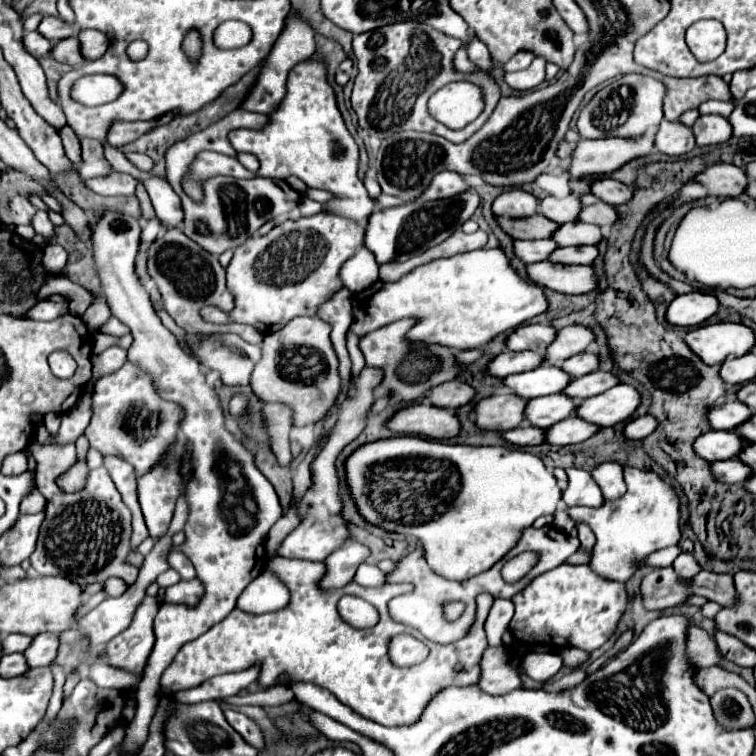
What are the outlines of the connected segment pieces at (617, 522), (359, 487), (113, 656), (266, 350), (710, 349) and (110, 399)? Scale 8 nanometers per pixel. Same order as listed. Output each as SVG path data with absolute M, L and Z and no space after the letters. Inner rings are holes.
M624 467L624 481L628 485L626 495L616 501L606 501L600 509L564 507L574 523L586 523L596 535L590 569L594 569L598 577L620 583L632 577L638 559L644 559L658 549L676 545L680 539L680 503L676 491L656 473L634 467Z
M392 437L392 439L384 439L384 441L374 441L374 443L368 443L368 445L362 445L362 447L360 447L360 449L358 449L358 451L356 451L356 453L352 453L352 455L350 455L350 457L348 457L348 461L346 461L346 477L348 477L348 485L350 485L350 491L352 491L352 495L354 495L354 499L356 499L356 503L358 503L358 509L360 509L360 513L362 513L362 515L364 515L364 517L366 517L366 519L368 519L368 521L370 521L370 523L374 523L374 525L380 525L380 527L384 527L384 529L386 529L386 531L396 531L396 533L402 533L402 535L410 535L410 537L416 537L416 539L420 539L420 543L422 543L422 547L424 547L424 551L426 551L426 559L428 559L428 565L430 565L430 567L432 567L432 569L434 569L434 571L436 571L436 573L438 573L438 575L442 575L442 577L448 577L448 579L456 579L456 581L464 581L464 579L468 579L468 577L474 577L474 575L478 575L478 573L482 573L482 571L486 571L486 569L490 569L490 567L492 567L492 565L494 565L494 563L496 563L496 561L498 561L498 559L502 559L502 555L506 555L506 553L508 553L508 551L510 551L510 549L512 549L512 547L514 547L514 543L516 543L516 541L518 541L518 535L520 535L520 533L522 533L522 527L528 527L528 525L532 525L532 523L534 523L534 521L536 521L536 519L538 519L538 517L542 517L542 515L554 515L554 513L556 513L556 507L558 507L558 503L560 503L560 501L562 501L562 495L563 495L563 492L564 492L564 490L565 490L565 489L566 489L566 488L567 488L567 486L568 486L568 480L566 480L566 487L564 487L564 489L562 489L562 487L560 487L560 481L558 481L558 480L557 480L557 479L556 479L556 477L555 477L555 476L554 476L554 475L552 475L552 472L550 472L550 471L548 471L548 469L546 469L546 467L544 467L544 463L542 463L542 459L540 459L540 457L536 457L536 455L530 455L530 453L522 453L522 451L514 451L514 449L508 449L508 447L468 447L468 445L444 445L444 443L438 443L438 441L428 441L428 439L420 439L420 437Z
M144 597L132 617L130 627L110 639L106 647L98 653L98 659L104 659L108 665L124 671L142 673L156 641L153 622L159 606L158 599L156 601L154 597Z
M296 317L280 331L264 335L262 357L252 371L250 387L264 403L286 403L292 409L294 427L322 421L342 391L338 357L330 341L330 325L318 317Z
M716 323L692 329L684 335L684 343L706 365L720 365L728 357L740 357L754 345L752 329L736 323Z
M124 363L116 373L96 381L92 391L92 419L84 435L90 447L102 455L116 455L128 461L138 475L144 475L160 457L162 451L178 435L178 407L158 399L150 377L138 371L132 363Z

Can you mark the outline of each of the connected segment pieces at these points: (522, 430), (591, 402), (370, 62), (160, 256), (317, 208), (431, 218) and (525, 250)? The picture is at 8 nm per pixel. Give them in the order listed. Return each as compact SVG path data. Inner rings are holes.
M522 425L522 427L502 433L502 437L504 437L504 441L508 441L512 445L540 445L544 441L544 429Z
M616 385L600 395L582 399L574 409L574 415L594 423L598 427L608 427L626 421L640 403L640 393L630 385Z
M394 23L394 25L380 27L376 31L354 35L352 48L358 59L358 75L354 81L354 89L352 89L352 109L358 115L358 125L370 137L386 139L392 133L398 133L404 129L418 129L418 131L442 135L454 143L462 143L472 133L476 133L478 127L482 127L482 123L490 117L490 113L494 111L500 99L500 87L489 72L480 69L476 73L466 74L454 69L454 55L458 51L458 39L442 35L426 27L424 23ZM458 79L475 82L482 89L485 106L476 121L456 131L432 119L426 103L432 97L432 93L436 93L442 85L448 85ZM356 85L364 85L364 87L356 87Z
M168 229L160 239L156 239L148 249L148 271L156 279L156 285L162 295L164 309L182 327L186 333L236 333L244 341L260 345L262 333L244 323L208 323L202 319L200 311L206 305L214 305L220 309L232 309L234 301L230 291L226 289L226 273L216 255L210 255L198 243L188 239L182 229Z
M302 199L302 203L298 205L298 211L300 211L300 215L310 217L310 215L320 213L320 211L322 211L322 205L316 203L316 201L310 201L310 199Z
M472 189L442 201L416 201L392 209L384 209L380 213L372 213L366 225L366 247L376 255L376 261L390 263L390 261L406 261L414 255L420 255L428 247L434 247L448 239L466 219L480 205L480 195Z
M514 239L514 255L524 261L524 263L534 263L534 261L546 261L548 255L556 249L556 243L550 239L542 241L522 241Z

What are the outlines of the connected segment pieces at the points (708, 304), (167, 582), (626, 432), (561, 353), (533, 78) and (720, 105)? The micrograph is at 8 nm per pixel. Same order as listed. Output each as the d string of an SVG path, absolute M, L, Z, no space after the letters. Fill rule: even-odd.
M706 293L678 295L666 309L666 321L678 327L696 327L718 309L718 299Z
M172 569L160 573L158 579L156 579L156 583L158 583L162 589L164 589L164 587L170 587L170 585L174 585L174 583L178 583L178 581L180 581L180 575L178 575L176 571L172 571Z
M644 415L644 417L630 419L630 421L622 427L622 435L624 435L626 439L644 439L646 435L650 435L650 431L654 431L654 427L656 427L654 417Z
M574 325L574 327L558 329L554 341L544 351L544 357L546 357L544 363L546 365L558 365L572 355L582 353L592 341L594 341L594 335L586 327Z
M536 57L528 69L522 69L516 73L506 73L506 83L518 91L534 89L540 83L544 83L544 65L546 65L546 59Z
M706 101L698 107L698 111L702 115L706 113L718 113L722 117L728 117L732 111L734 111L734 101Z

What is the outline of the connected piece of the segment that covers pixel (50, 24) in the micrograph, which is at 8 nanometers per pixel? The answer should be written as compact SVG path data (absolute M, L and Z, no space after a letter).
M42 17L38 31L50 41L60 41L60 39L66 39L66 37L72 37L78 33L72 25L62 23L62 19L58 19L58 17Z

